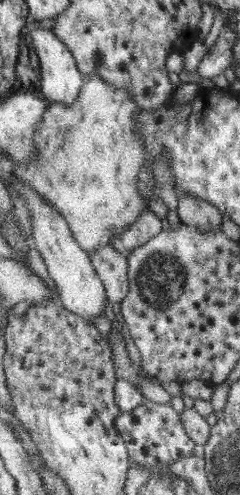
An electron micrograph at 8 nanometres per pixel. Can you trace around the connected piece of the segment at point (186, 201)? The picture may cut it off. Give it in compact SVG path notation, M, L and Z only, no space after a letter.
M190 193L179 198L177 212L182 223L194 225L197 230L217 231L222 224L217 206Z

